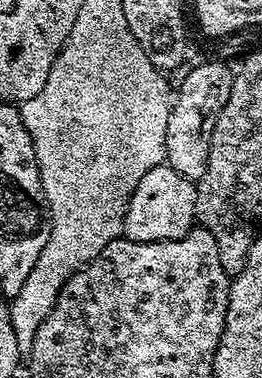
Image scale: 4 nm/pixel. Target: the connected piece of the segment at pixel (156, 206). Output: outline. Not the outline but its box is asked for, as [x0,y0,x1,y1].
[123,165,196,243]

